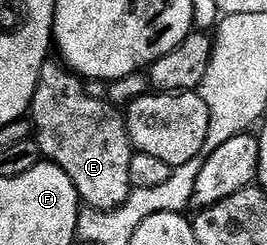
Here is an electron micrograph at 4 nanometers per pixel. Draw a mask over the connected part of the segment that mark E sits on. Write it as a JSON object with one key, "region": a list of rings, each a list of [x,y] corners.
{"region":[[[56,60],[46,61],[43,71],[39,71],[39,83],[31,106],[31,120],[41,156],[67,171],[78,198],[88,208],[118,209],[134,190],[131,161],[135,150],[122,110],[110,105],[108,100],[92,97],[85,90],[86,82]]]}

